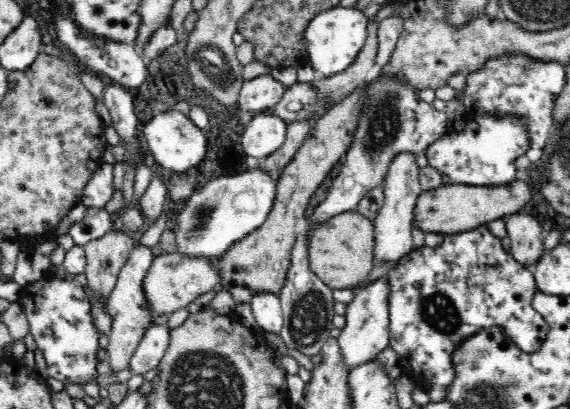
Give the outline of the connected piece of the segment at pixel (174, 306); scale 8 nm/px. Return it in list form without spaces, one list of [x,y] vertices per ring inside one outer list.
[[[164,253],[153,257],[145,276],[142,278],[141,284],[143,294],[145,294],[145,303],[147,303],[147,311],[150,318],[169,317],[174,312],[186,308],[191,302],[205,292],[209,292],[213,286],[220,282],[218,272],[212,269],[212,263],[202,258],[187,258],[178,253]]]

